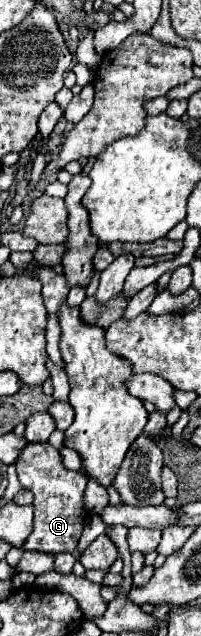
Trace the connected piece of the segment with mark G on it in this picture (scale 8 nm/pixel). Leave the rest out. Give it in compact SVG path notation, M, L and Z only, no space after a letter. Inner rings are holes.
M27 444L17 458L17 476L25 490L33 492L33 532L23 544L23 550L39 550L49 554L75 552L79 536L83 532L83 522L89 518L89 512L83 504L83 492L87 486L87 476L63 466L59 450L51 444Z

